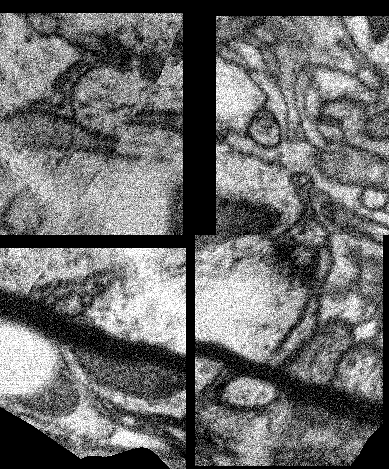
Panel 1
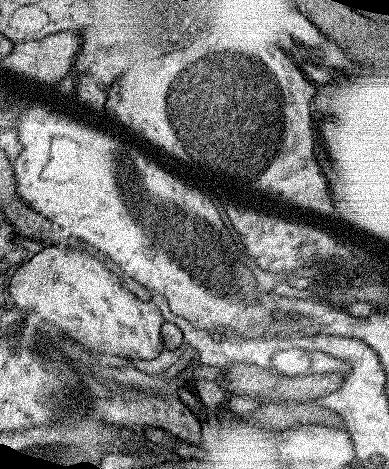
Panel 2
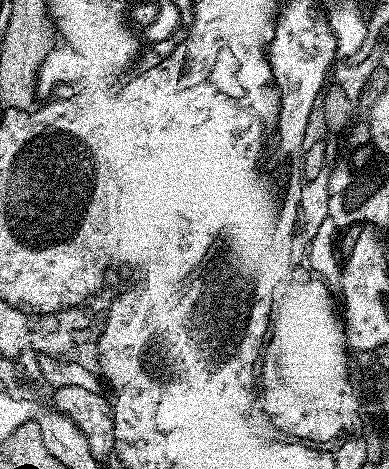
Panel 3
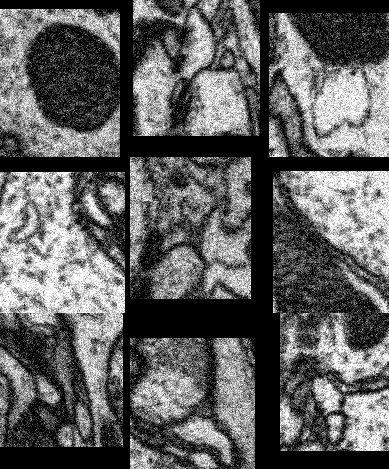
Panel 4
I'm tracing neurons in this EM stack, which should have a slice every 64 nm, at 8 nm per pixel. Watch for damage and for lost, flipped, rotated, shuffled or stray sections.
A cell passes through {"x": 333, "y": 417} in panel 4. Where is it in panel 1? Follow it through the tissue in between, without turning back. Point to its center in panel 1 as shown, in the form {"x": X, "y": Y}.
{"x": 46, "y": 25}

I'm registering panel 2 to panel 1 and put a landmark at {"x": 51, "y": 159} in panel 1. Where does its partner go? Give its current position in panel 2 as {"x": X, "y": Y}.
{"x": 57, "y": 216}

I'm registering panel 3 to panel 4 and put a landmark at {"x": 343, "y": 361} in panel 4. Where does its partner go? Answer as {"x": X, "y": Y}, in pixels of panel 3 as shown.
{"x": 330, "y": 418}

